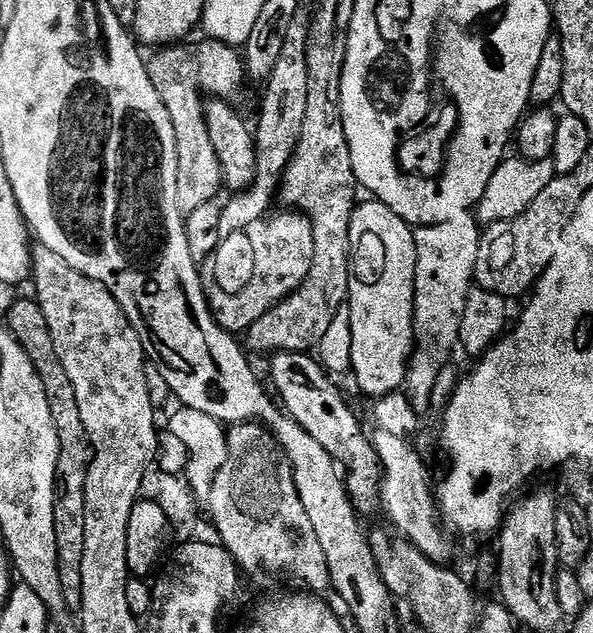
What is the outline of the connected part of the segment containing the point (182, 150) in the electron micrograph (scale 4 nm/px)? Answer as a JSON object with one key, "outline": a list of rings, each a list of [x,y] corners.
{"outline":[[[203,40],[203,43],[189,48],[172,47],[160,49],[146,63],[148,78],[155,86],[160,100],[167,106],[175,128],[177,174],[177,205],[186,211],[201,208],[212,203],[222,191],[221,167],[215,158],[207,134],[205,111],[201,92],[214,99],[232,99],[245,83],[246,73],[242,55],[232,46],[217,41]]]}

